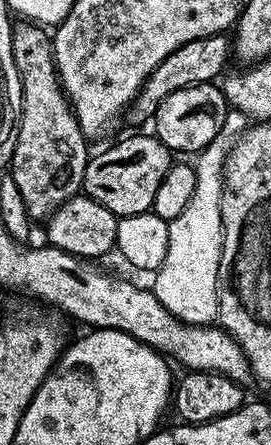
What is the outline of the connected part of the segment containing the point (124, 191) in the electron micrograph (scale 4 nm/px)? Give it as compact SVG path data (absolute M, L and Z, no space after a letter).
M127 136L124 140L116 142L112 148L99 152L90 157L85 166L85 178L83 179L82 191L91 200L95 200L105 210L109 210L114 216L126 218L126 216L139 216L142 212L150 213L157 197L158 187L173 165L173 153L167 145L162 144L158 136Z

